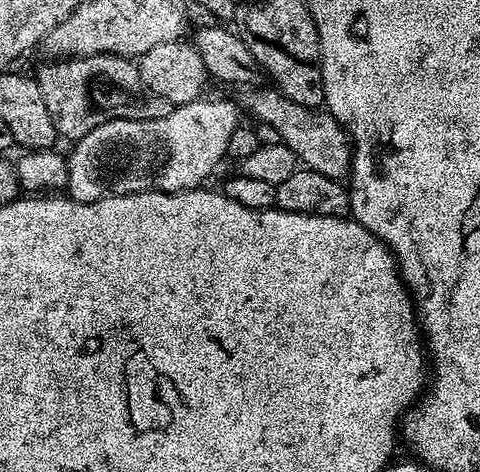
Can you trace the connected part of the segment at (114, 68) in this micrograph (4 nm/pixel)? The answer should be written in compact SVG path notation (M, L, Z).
M97 54L96 56L73 56L70 58L59 58L55 64L47 64L37 73L37 81L40 86L41 95L45 100L46 109L53 120L58 135L68 142L79 140L89 130L97 130L110 120L152 120L153 118L165 118L173 105L169 98L158 96L143 87L139 74L138 63L117 62L116 57L109 54Z

